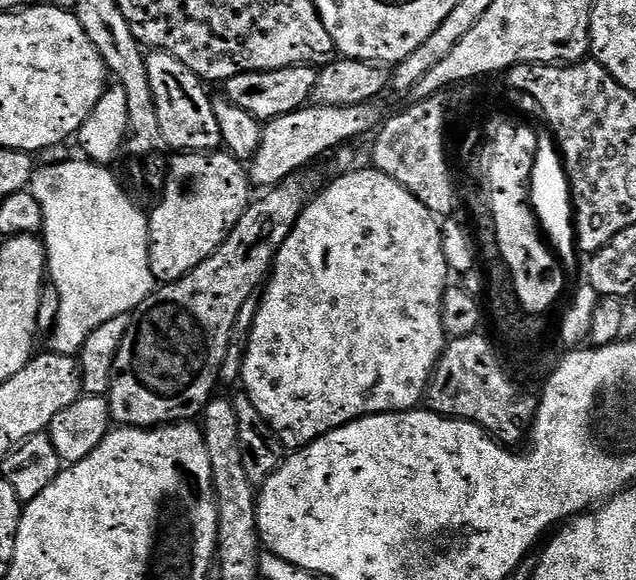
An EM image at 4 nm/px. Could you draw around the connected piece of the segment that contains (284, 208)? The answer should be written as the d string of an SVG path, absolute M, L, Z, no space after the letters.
M305 177L287 179L284 183L266 190L262 194L265 195L262 199L254 198L249 206L245 208L243 217L239 217L239 221L231 229L231 233L219 245L219 249L215 253L211 253L211 257L207 257L207 261L203 261L198 267L188 271L181 279L176 279L174 283L158 286L131 312L129 315L129 324L127 325L127 333L121 342L117 359L113 362L114 376L112 383L109 384L109 394L107 396L109 400L109 414L114 424L122 427L163 427L166 423L184 423L186 421L196 420L204 412L206 405L209 404L209 400L214 398L216 391L213 390L219 387L223 357L227 353L227 345L231 337L231 325L235 325L235 317L239 313L243 301L247 301L247 297L257 295L259 288L266 282L269 272L273 270L273 258L279 253L283 241L287 241L291 229L299 221L305 204L311 198L309 183L307 180L301 178Z

